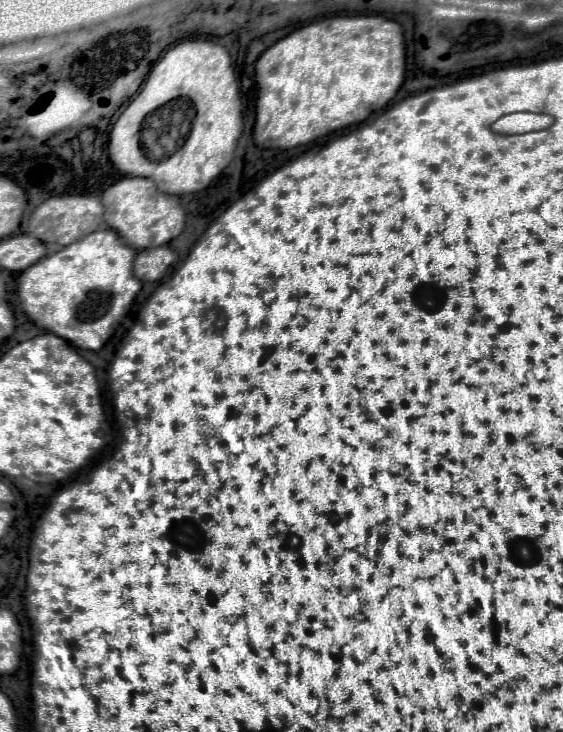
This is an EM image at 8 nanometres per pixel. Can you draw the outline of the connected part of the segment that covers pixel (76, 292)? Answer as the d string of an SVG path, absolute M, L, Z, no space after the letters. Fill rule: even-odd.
M96 230L86 238L62 248L60 252L38 260L18 276L18 298L22 302L22 310L34 324L42 322L38 324L40 328L62 336L76 348L100 350L112 336L120 318L130 310L130 304L142 288L142 282L132 274L134 258L136 250L126 246L114 230Z

